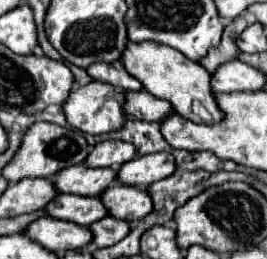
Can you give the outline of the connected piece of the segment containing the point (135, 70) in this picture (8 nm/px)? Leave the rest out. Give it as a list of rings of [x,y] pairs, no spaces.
[[[127,42],[127,48],[123,52],[123,64],[131,76],[135,76],[147,92],[155,94],[157,98],[163,98],[171,102],[177,114],[197,124],[214,124],[223,120],[223,110],[219,108],[215,100],[215,92],[209,84],[211,74],[193,60],[187,60],[179,50],[167,48],[163,44],[155,42]]]

